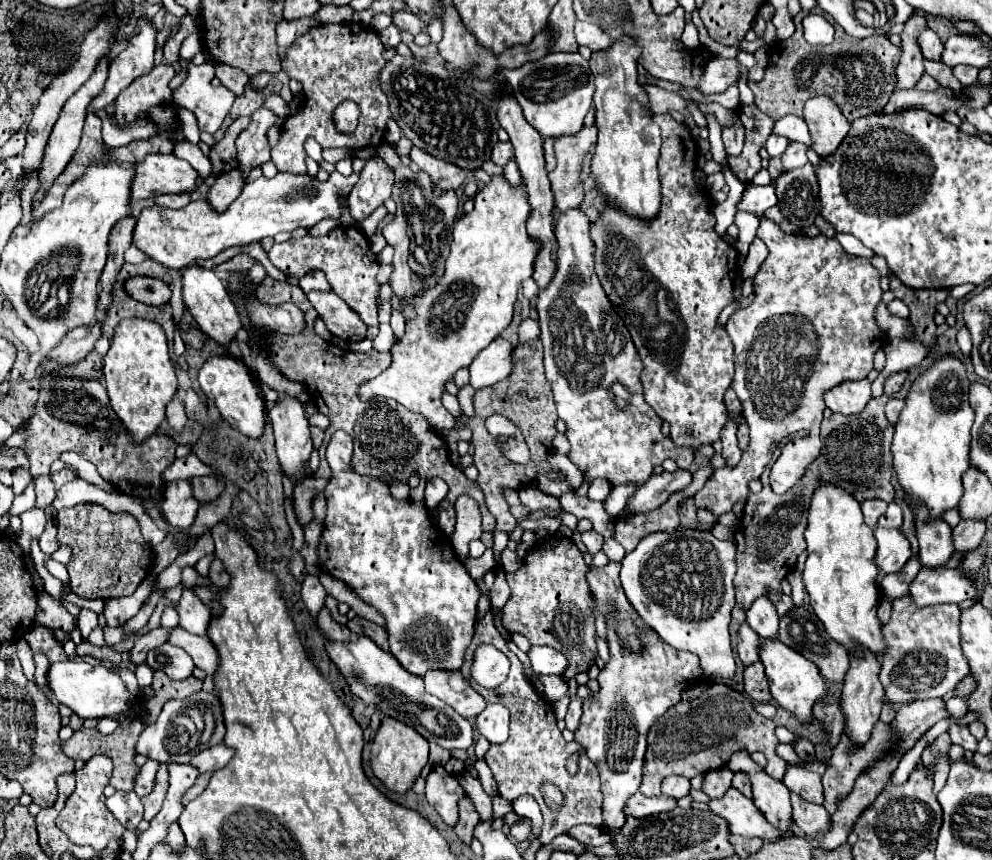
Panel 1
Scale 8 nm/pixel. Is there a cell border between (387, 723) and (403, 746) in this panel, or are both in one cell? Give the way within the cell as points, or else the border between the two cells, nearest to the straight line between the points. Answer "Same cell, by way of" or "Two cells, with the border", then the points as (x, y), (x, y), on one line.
Same cell, by way of (394, 739)

